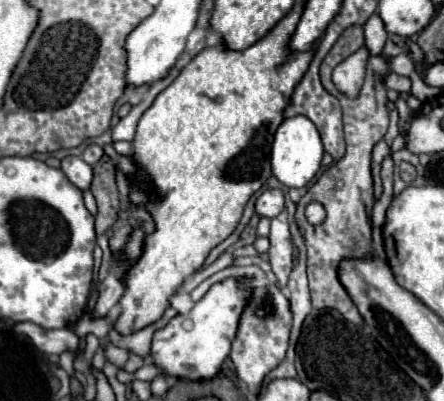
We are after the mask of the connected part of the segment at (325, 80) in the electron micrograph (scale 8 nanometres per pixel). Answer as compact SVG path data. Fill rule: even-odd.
M350 26L334 44L334 48L328 52L320 66L320 76L324 88L338 96L342 114L344 114L344 138L346 138L346 154L332 164L326 174L318 178L318 182L302 196L302 200L296 206L296 224L302 232L304 244L306 244L306 268L308 268L308 282L310 282L310 294L312 294L312 306L316 310L322 308L334 308L338 310L348 322L362 326L364 318L358 312L356 304L352 302L350 294L340 282L340 264L344 260L364 260L368 256L374 256L372 248L372 224L370 214L374 208L374 180L372 180L372 148L376 142L380 142L388 130L388 110L386 110L386 88L380 82L380 78L386 74L386 60L380 56L370 56L366 64L366 76L364 84L356 98L348 98L342 94L336 84L332 82L332 64L340 64L350 54L358 52L362 48L364 32L362 26ZM308 202L320 202L326 208L326 220L320 226L310 226L304 218L304 208Z

